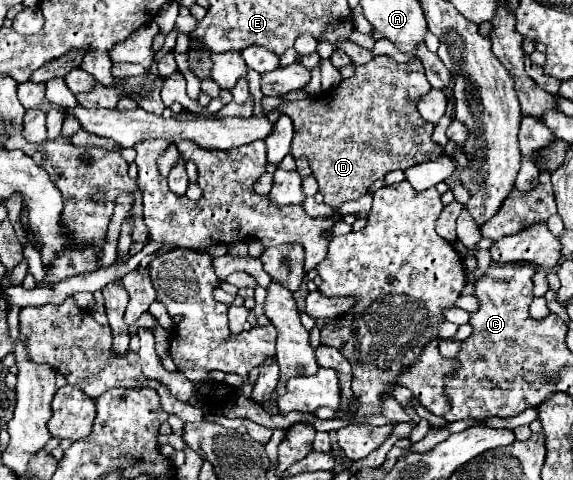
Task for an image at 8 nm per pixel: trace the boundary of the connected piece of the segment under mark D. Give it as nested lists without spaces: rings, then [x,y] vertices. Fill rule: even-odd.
[[[376,56],[370,64],[356,66],[352,78],[342,80],[336,90],[328,90],[316,100],[282,102],[280,98],[264,98],[262,106],[278,108],[292,118],[294,140],[290,154],[308,158],[324,202],[334,210],[330,220],[338,222],[340,204],[364,196],[390,170],[406,170],[442,156],[442,148],[432,140],[434,124],[418,114],[418,100],[430,88],[422,64],[398,64],[388,56]]]

